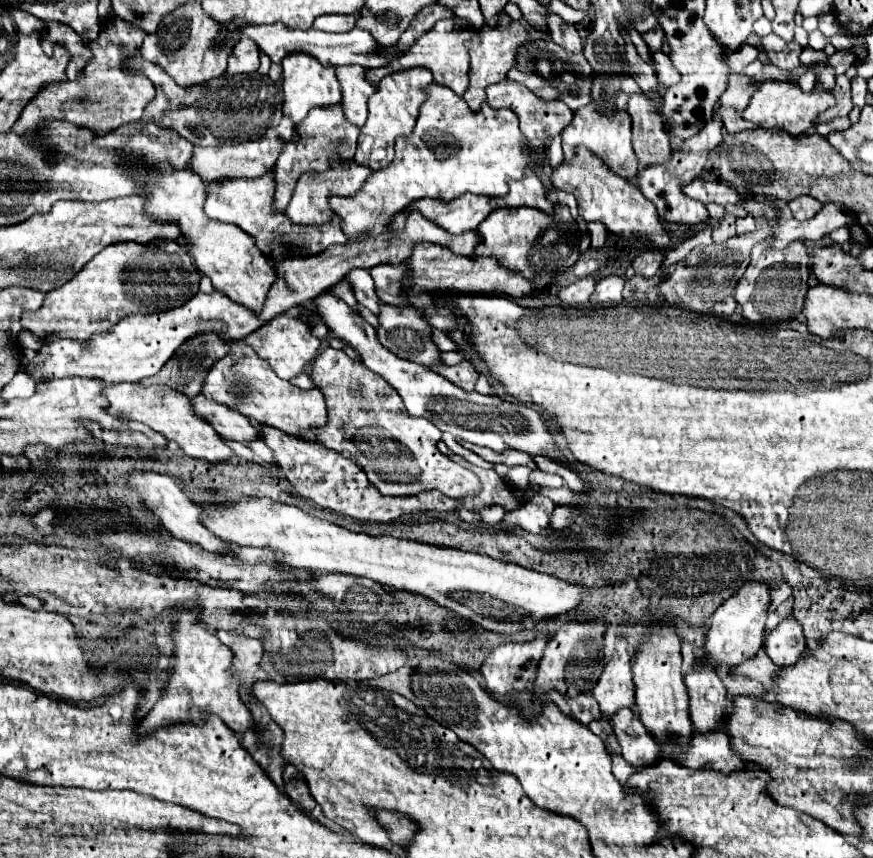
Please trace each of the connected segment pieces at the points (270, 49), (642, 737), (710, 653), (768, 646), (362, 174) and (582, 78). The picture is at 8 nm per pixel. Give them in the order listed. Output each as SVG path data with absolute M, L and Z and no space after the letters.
M283 23L277 25L245 25L242 28L243 35L247 35L249 39L253 39L259 47L259 51L263 51L265 55L271 57L273 63L281 63L287 55L291 53L307 53L311 57L315 57L321 65L361 65L361 67L383 67L389 63L389 59L381 57L379 51L383 47L377 47L377 43L373 43L373 37L361 29L353 29L347 33L323 33L323 31L289 31Z
M620 709L611 719L625 761L633 765L653 765L659 761L659 747L649 739L649 731L641 727L637 713Z
M745 583L733 597L729 597L711 617L711 625L705 627L705 645L701 653L703 667L729 667L735 669L747 659L755 657L763 643L763 627L769 607L769 587L763 583Z
M795 619L781 621L765 641L765 653L777 667L791 667L805 651L803 629Z
M333 157L329 171L325 171L325 173L311 171L307 175L301 175L301 179L297 181L293 199L291 199L289 207L285 209L285 217L291 223L297 223L297 225L325 225L325 223L331 223L335 213L329 205L329 197L333 197L333 195L337 195L337 197L355 195L369 175L371 175L369 167L365 169L361 165L355 165L353 161L339 161L337 157Z
M543 39L523 43L515 55L515 67L507 73L507 79L525 85L543 99L565 101L571 109L579 109L591 103L591 81L593 81L591 65L585 61L583 53L571 55L561 47L557 47L551 39L545 39L545 43Z

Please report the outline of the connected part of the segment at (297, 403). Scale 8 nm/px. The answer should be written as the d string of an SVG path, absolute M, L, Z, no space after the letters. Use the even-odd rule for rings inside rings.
M243 341L233 343L233 351L211 367L203 385L203 395L239 411L251 421L275 427L293 437L301 437L309 429L321 429L327 425L327 407L321 391L299 389L289 381L279 379L271 365L265 359L259 359L257 353Z

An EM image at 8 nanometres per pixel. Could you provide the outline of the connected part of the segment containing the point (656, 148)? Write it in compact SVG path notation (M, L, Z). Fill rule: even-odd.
M659 93L651 95L631 95L629 97L629 117L633 123L633 149L639 161L643 161L645 165L655 165L655 163L663 163L671 159L671 147L669 147L669 139L665 139L665 131L663 131L663 119L657 113L657 104L655 101L659 99Z

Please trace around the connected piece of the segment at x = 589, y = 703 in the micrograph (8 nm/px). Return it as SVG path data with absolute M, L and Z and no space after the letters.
M577 695L573 699L567 699L567 705L571 707L575 719L581 721L583 725L589 725L591 721L599 719L599 715L601 715L597 701L591 695Z

